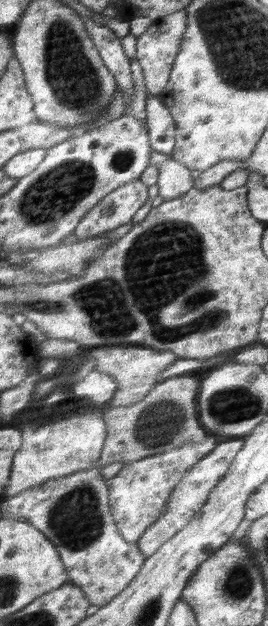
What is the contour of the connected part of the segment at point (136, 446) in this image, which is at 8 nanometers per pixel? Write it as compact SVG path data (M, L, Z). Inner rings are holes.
M194 375L172 376L156 383L143 400L129 407L104 411L107 437L106 443L103 444L103 453L99 457L102 467L114 462L126 465L188 442L202 442L206 431L202 429L196 417L196 393L198 381L194 381Z

